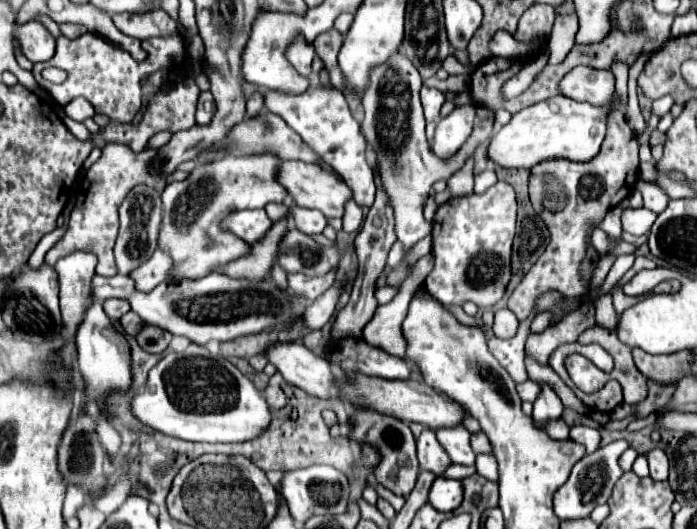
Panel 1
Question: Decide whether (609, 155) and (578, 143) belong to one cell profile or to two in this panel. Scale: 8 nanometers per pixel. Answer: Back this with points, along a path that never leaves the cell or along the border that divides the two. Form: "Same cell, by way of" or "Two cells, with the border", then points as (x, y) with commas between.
Two cells, with the border (544, 162), (552, 160), (590, 162), (591, 159), (596, 158), (599, 154), (599, 149), (602, 149), (602, 144), (606, 139), (607, 121), (611, 114)

